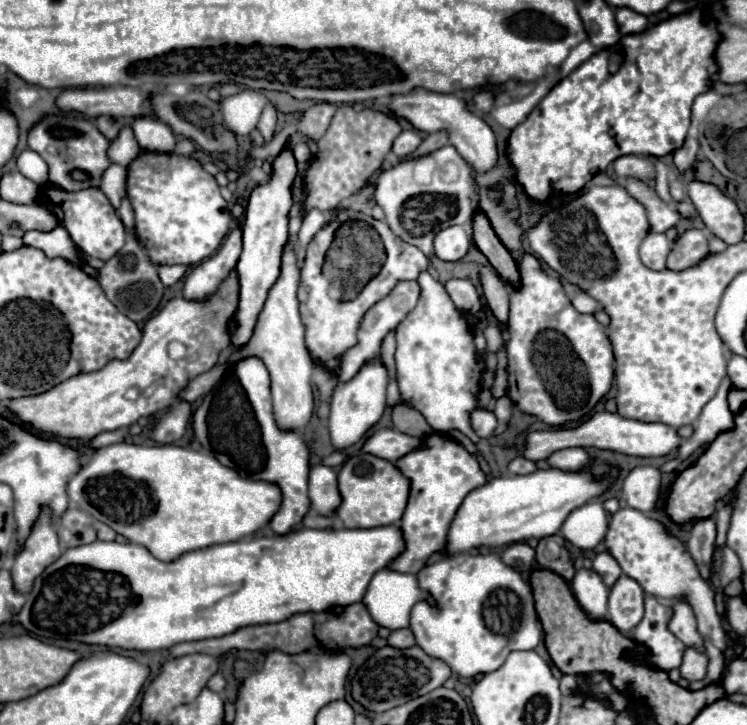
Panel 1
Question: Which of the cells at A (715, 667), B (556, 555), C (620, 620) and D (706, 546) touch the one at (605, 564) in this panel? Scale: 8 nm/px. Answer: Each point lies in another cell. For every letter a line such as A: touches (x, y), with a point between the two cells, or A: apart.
A: touches (615, 561)
B: apart
C: touches (616, 581)
D: apart

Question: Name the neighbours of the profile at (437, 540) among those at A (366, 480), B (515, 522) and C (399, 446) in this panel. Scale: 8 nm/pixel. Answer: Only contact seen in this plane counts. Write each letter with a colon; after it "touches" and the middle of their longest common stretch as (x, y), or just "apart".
A: touches (409, 489)
B: touches (456, 511)
C: touches (412, 451)

